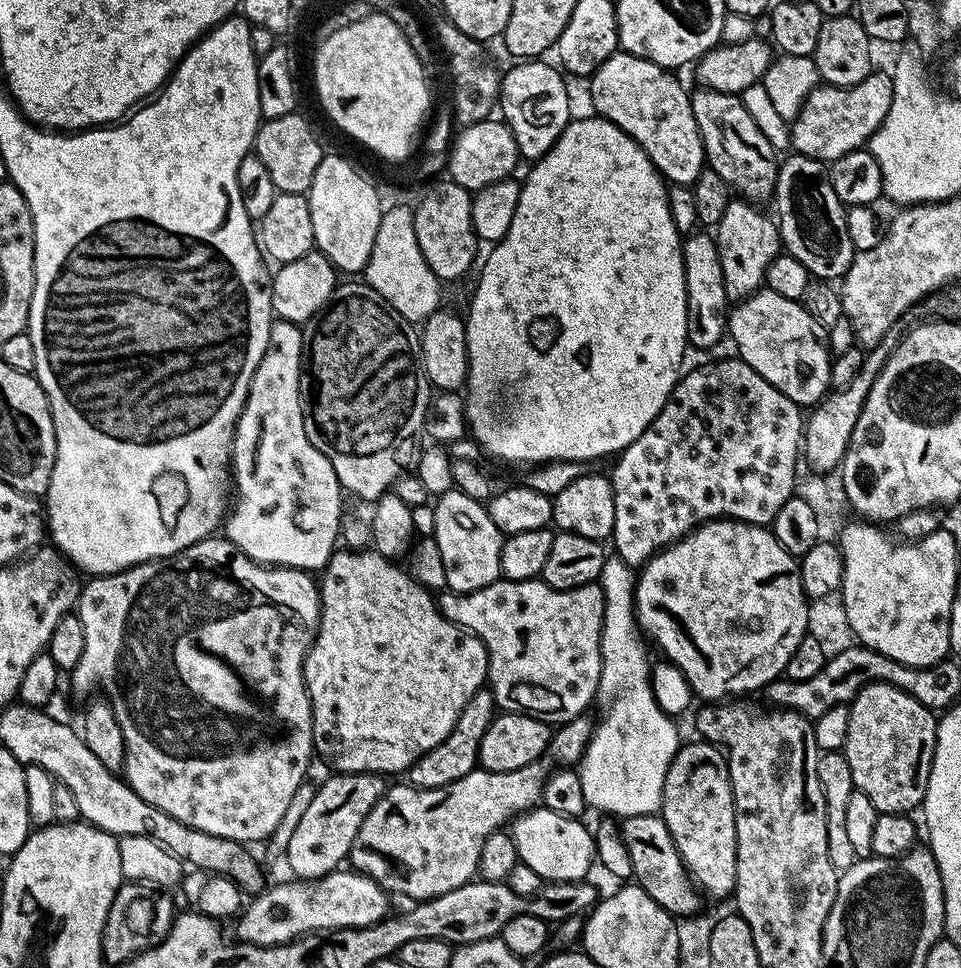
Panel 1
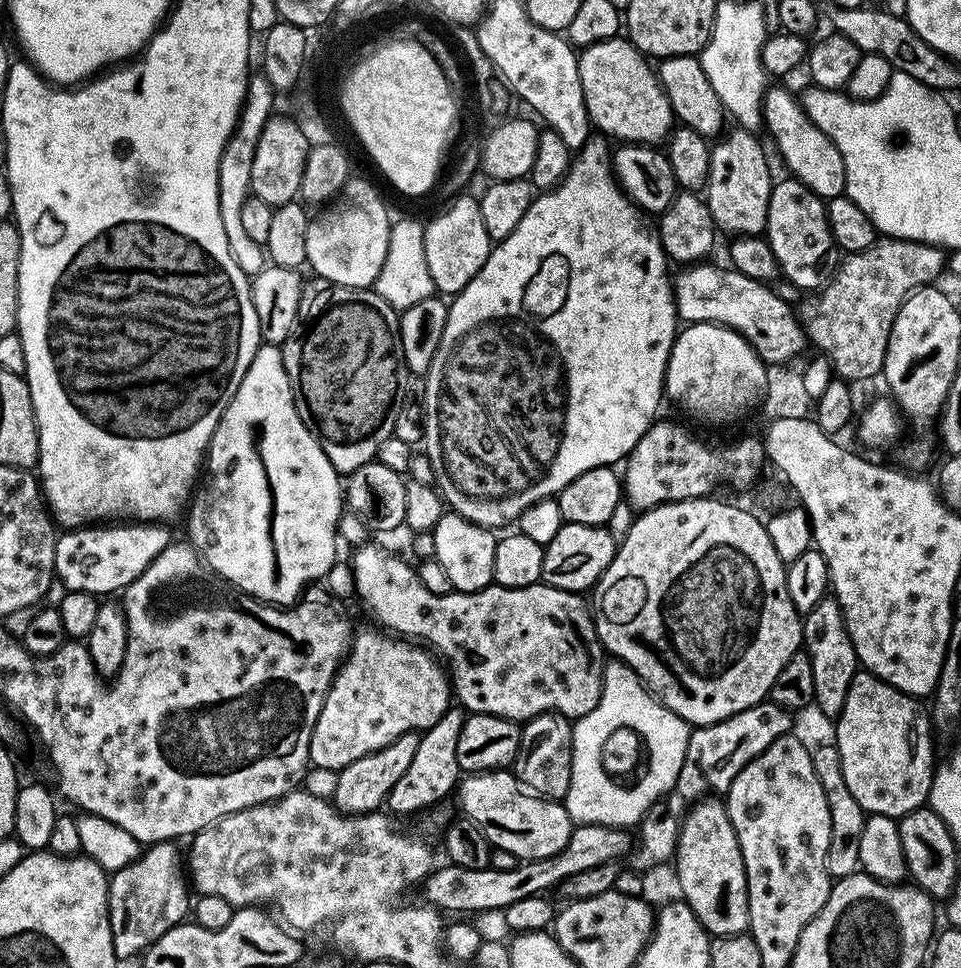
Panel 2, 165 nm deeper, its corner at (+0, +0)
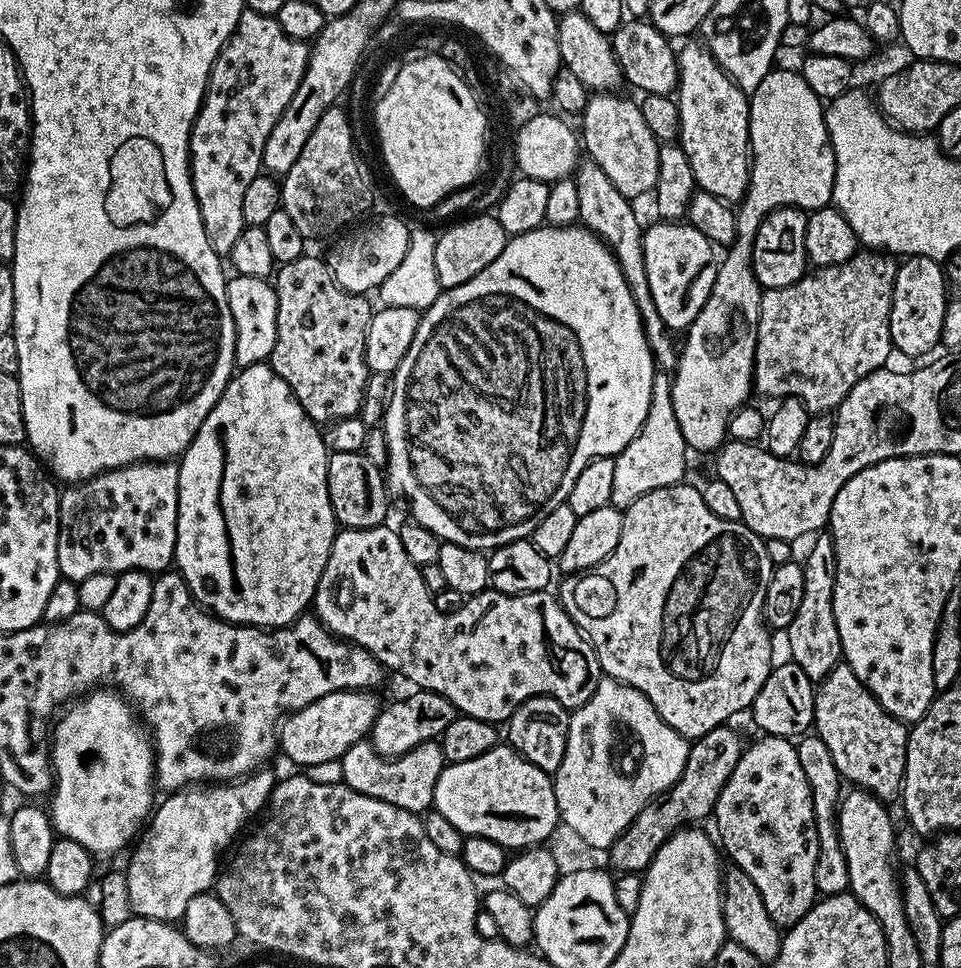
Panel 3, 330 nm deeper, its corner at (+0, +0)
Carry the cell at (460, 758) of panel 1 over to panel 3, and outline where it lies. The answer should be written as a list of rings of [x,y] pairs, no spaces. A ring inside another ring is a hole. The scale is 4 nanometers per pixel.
[[[367,739],[350,746],[339,762],[342,766],[342,782],[347,788],[417,814],[423,814],[433,807],[434,786],[438,786],[438,774],[442,774],[446,763],[442,746],[436,740],[422,742],[414,746],[414,750],[389,759],[379,756]]]

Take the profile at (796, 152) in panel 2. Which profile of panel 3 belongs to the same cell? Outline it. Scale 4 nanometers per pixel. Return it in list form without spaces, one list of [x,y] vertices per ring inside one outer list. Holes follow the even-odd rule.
[[[777,67],[775,70],[768,72],[766,78],[762,79],[761,85],[750,95],[750,151],[752,154],[752,173],[748,179],[748,189],[743,200],[739,201],[736,213],[736,241],[727,249],[728,257],[719,261],[716,269],[716,277],[714,278],[714,286],[710,290],[710,298],[706,298],[706,306],[702,306],[702,310],[698,310],[698,314],[694,318],[694,322],[688,325],[684,344],[679,349],[680,361],[676,363],[676,371],[671,373],[672,381],[672,401],[674,402],[674,415],[678,417],[678,426],[682,430],[682,438],[687,442],[689,449],[693,453],[708,452],[719,449],[725,443],[728,436],[728,419],[731,418],[733,412],[739,408],[745,407],[749,403],[748,395],[754,392],[754,377],[756,375],[756,339],[758,338],[758,318],[760,317],[760,293],[762,291],[756,275],[752,272],[752,237],[756,235],[758,226],[767,218],[775,208],[798,208],[801,210],[811,210],[814,208],[827,208],[832,204],[832,191],[834,190],[834,182],[836,181],[836,159],[834,158],[834,150],[832,143],[828,137],[826,130],[826,122],[824,121],[825,105],[819,96],[814,94],[814,90],[810,90],[810,86],[806,86],[804,77],[799,71],[788,68]]]

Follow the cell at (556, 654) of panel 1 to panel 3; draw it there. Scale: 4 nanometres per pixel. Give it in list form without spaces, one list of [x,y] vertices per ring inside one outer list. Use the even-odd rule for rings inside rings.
[[[381,526],[370,529],[344,528],[337,531],[330,550],[330,558],[322,570],[322,578],[318,582],[314,597],[315,619],[319,620],[333,636],[357,648],[365,648],[381,666],[388,670],[393,668],[398,675],[405,676],[412,683],[412,686],[417,689],[442,694],[456,707],[459,715],[482,718],[494,725],[507,722],[514,714],[514,710],[518,710],[518,706],[522,706],[522,702],[526,702],[535,696],[552,696],[558,702],[562,702],[562,706],[569,710],[581,708],[592,697],[596,689],[596,683],[602,679],[596,651],[593,650],[592,643],[581,632],[580,627],[572,621],[570,614],[564,609],[559,599],[553,593],[551,596],[551,591],[506,594],[495,590],[485,590],[479,592],[476,596],[467,597],[460,607],[454,609],[453,612],[443,612],[438,610],[433,593],[426,590],[426,582],[422,582],[421,565],[410,562],[406,550],[402,550],[399,531],[395,527],[388,527]]]

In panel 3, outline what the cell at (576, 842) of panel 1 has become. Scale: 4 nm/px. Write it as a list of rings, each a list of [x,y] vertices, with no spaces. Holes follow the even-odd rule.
[[[504,742],[486,750],[486,754],[478,754],[478,758],[470,758],[470,762],[445,763],[442,774],[438,774],[438,786],[434,786],[432,803],[435,811],[442,813],[453,826],[458,826],[465,836],[490,838],[509,850],[543,845],[547,841],[544,839],[555,830],[556,824],[558,828],[561,823],[553,777],[538,770],[538,766],[526,762],[526,758],[519,756]]]

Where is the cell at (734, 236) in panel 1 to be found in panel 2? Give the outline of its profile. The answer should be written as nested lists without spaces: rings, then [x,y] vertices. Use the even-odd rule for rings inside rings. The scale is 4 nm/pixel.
[[[739,126],[733,129],[733,132],[725,131],[711,145],[708,153],[708,209],[721,233],[729,232],[729,237],[732,238],[758,236],[768,227],[768,207],[774,175],[772,176],[772,168],[768,165],[768,156],[760,145],[760,136]]]

